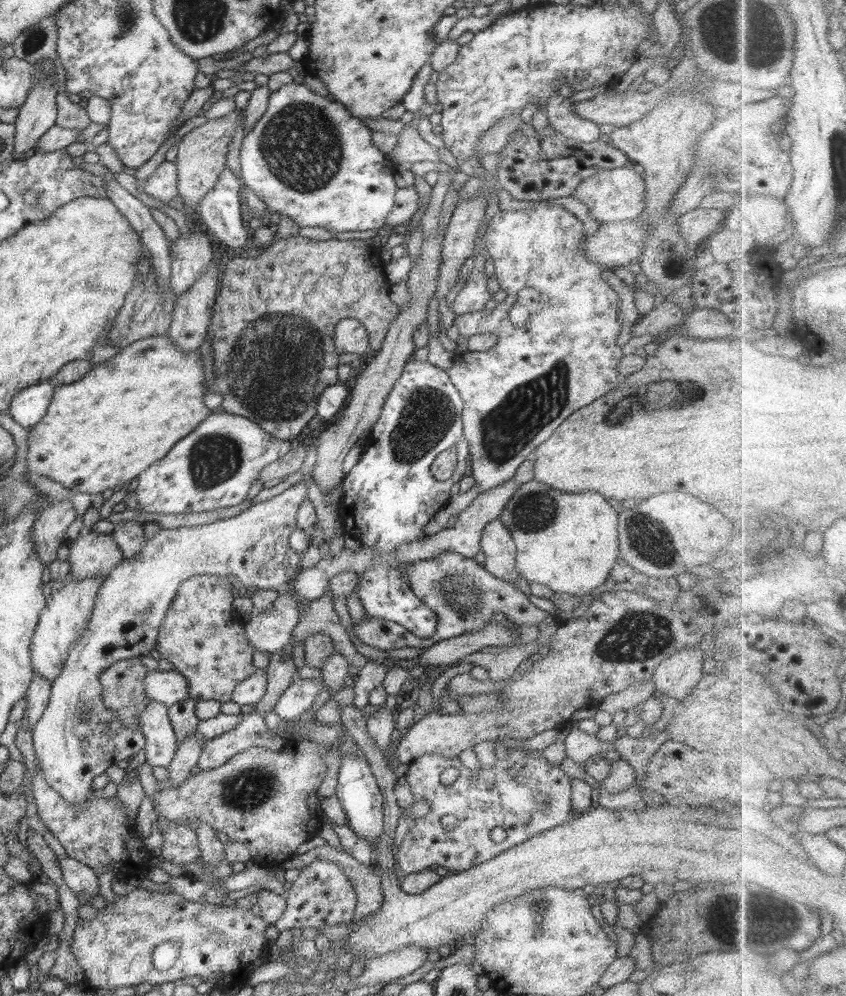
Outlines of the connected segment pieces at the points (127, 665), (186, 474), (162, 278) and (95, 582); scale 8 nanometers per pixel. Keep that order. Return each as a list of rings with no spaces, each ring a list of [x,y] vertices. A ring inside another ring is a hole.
[[[138,656],[114,662],[99,674],[99,681],[103,688],[101,697],[104,706],[117,714],[117,718],[125,728],[139,726],[139,716],[149,701],[143,685],[148,673],[148,667],[142,663],[142,659]]]
[[[228,412],[207,416],[190,436],[180,440],[167,455],[138,475],[138,486],[132,493],[141,509],[160,514],[190,514],[230,508],[246,500],[254,480],[259,480],[260,471],[270,463],[286,456],[292,449],[292,441],[279,440],[266,433],[256,422],[244,416]]]
[[[110,173],[103,174],[101,182],[101,185],[106,187],[106,196],[127,218],[131,227],[140,235],[145,247],[151,252],[150,262],[157,274],[158,287],[166,291],[170,283],[172,262],[169,239],[160,224],[152,217],[151,208],[126,190]]]
[[[106,577],[86,578],[82,581],[71,579],[55,585],[52,595],[46,601],[46,608],[40,613],[30,645],[31,667],[35,674],[51,683],[56,680],[68,660],[71,645],[79,639],[90,620],[98,589],[104,580]]]

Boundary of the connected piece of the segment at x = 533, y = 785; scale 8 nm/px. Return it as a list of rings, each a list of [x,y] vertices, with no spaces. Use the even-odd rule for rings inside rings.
[[[510,748],[506,760],[498,759],[492,768],[482,767],[478,772],[466,768],[458,757],[444,758],[440,755],[424,754],[412,761],[406,774],[407,784],[410,784],[414,800],[428,801],[430,811],[423,818],[415,818],[414,827],[408,830],[402,844],[394,850],[396,867],[406,875],[430,869],[432,865],[463,871],[486,863],[541,832],[578,819],[581,813],[572,812],[574,782],[564,774],[560,764],[550,764],[541,756],[541,752],[542,750]],[[448,768],[458,769],[460,776],[451,786],[444,786],[439,783],[439,777]],[[448,815],[458,819],[459,824],[455,829],[446,830],[442,827],[441,820]],[[494,828],[506,831],[507,836],[502,842],[494,842],[490,838],[490,832]]]

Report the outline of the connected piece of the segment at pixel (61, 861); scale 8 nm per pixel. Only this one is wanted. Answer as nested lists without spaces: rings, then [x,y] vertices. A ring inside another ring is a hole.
[[[58,856],[58,865],[63,879],[74,892],[98,894],[98,877],[92,869],[68,856]]]

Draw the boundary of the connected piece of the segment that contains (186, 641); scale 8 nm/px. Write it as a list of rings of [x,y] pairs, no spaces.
[[[192,576],[181,583],[159,626],[155,649],[187,678],[188,698],[192,700],[228,702],[236,686],[259,671],[253,663],[255,648],[247,639],[244,621],[234,610],[233,600],[230,584],[220,576]]]

